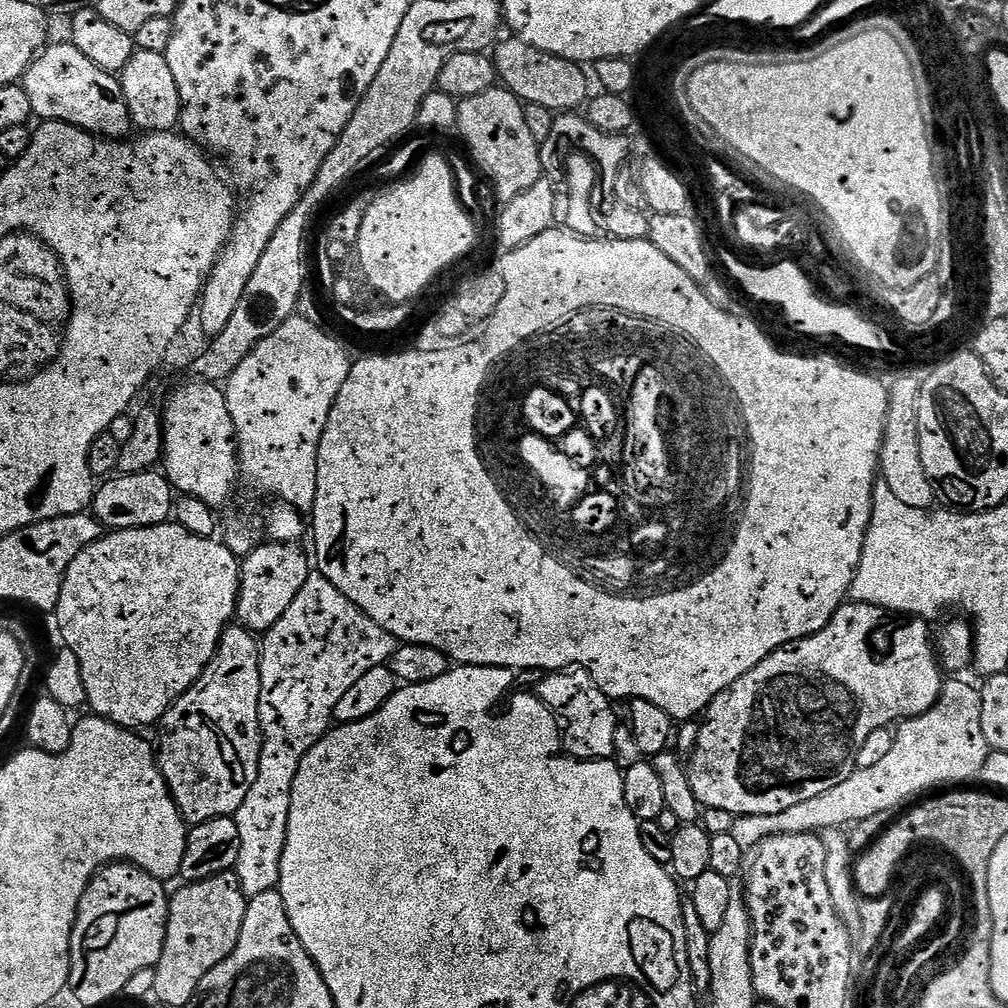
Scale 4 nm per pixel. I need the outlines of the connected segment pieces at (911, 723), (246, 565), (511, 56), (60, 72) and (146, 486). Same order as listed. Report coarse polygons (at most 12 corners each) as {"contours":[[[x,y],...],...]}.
{"contours":[[[945,679],[876,765],[782,814],[737,818],[746,850],[891,813],[979,777],[980,689]],[[260,543],[240,565],[237,619],[278,622],[309,580],[299,543]],[[519,38],[494,48],[499,83],[568,114],[589,99],[581,65]],[[71,42],[24,71],[33,117],[106,140],[134,125],[119,79]],[[156,470],[116,474],[90,512],[105,529],[169,523],[174,489]]]}

